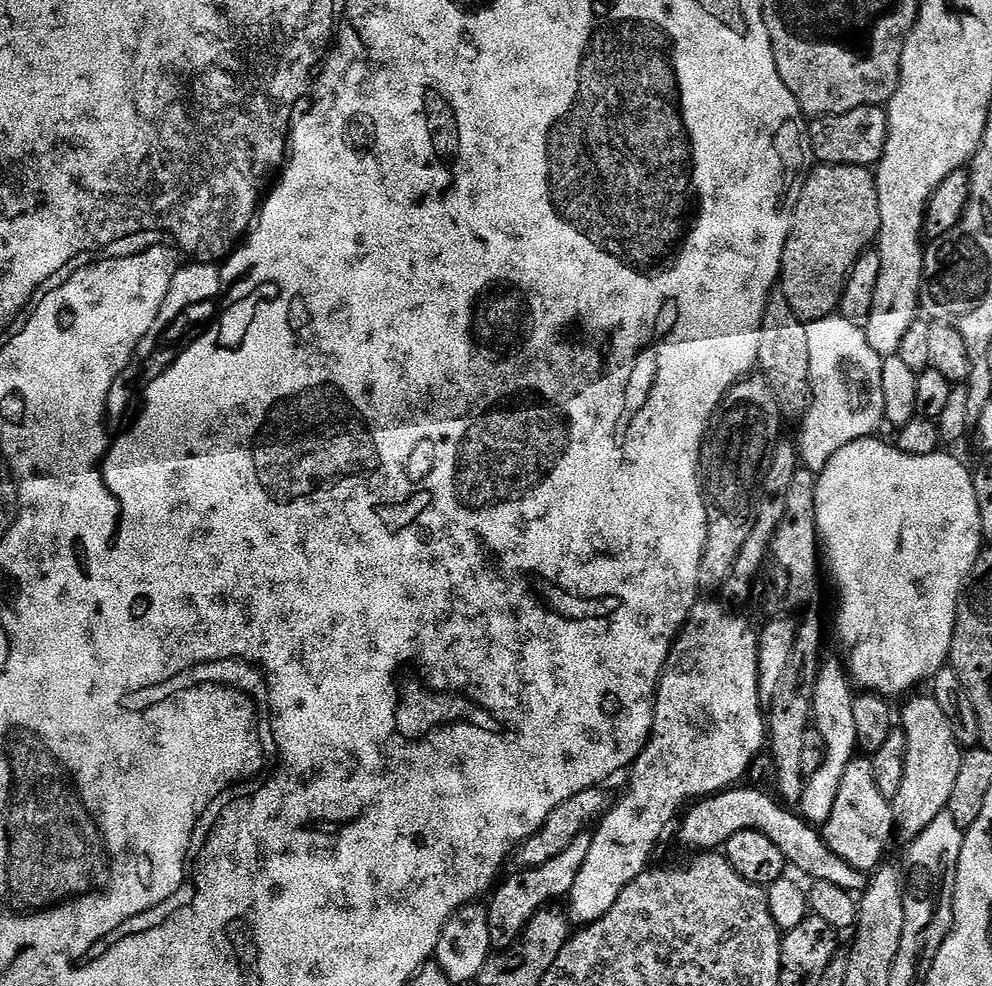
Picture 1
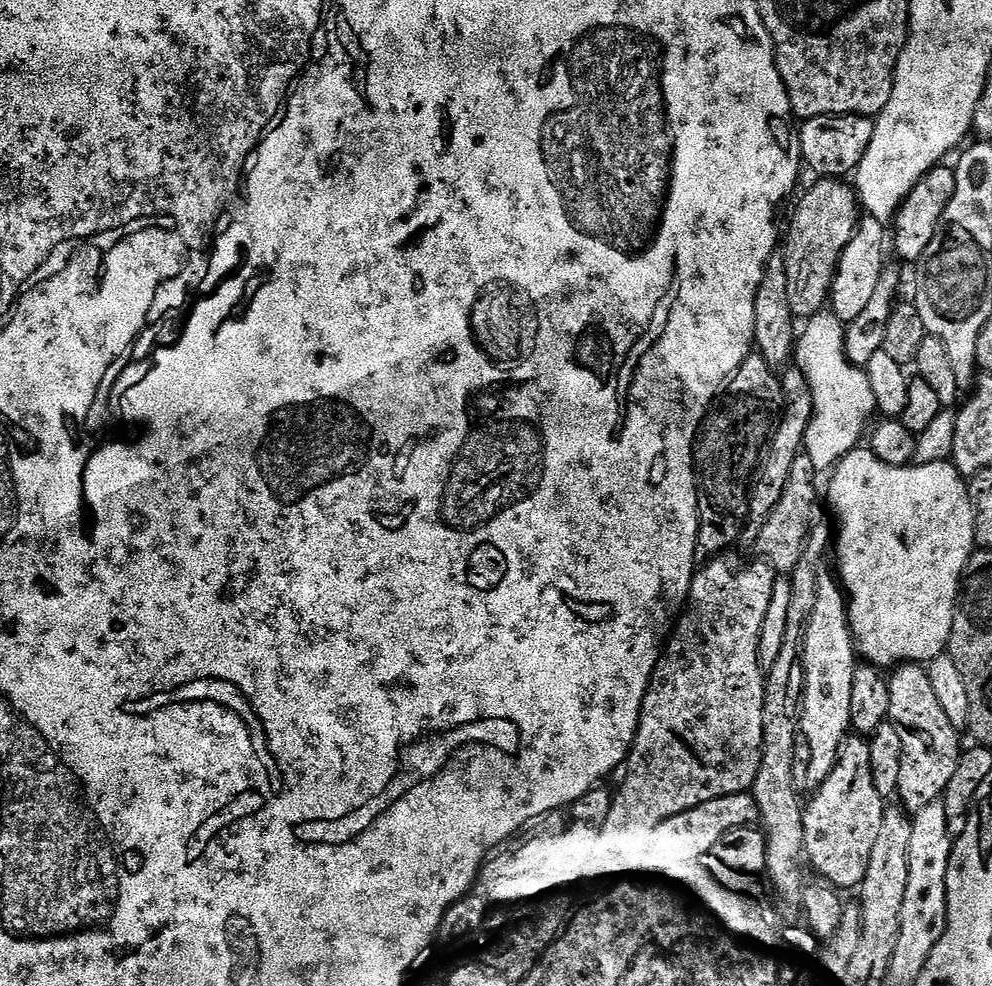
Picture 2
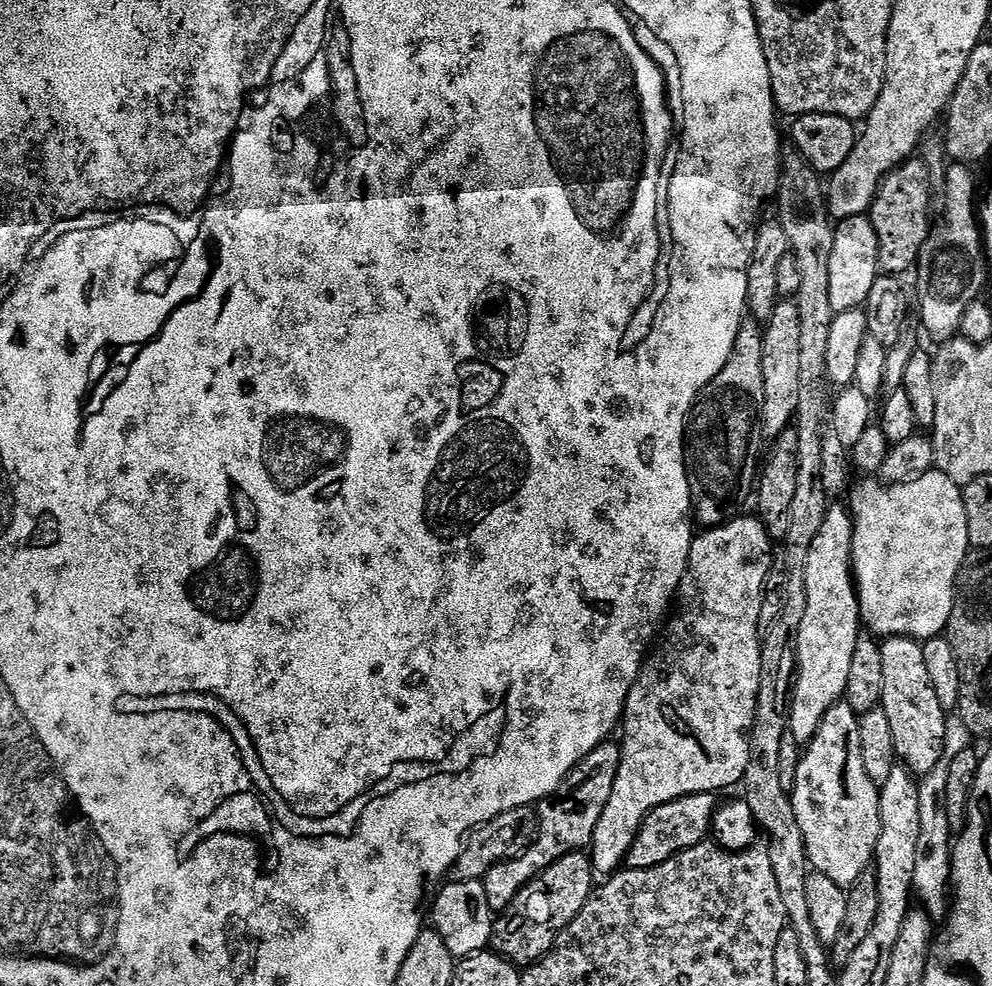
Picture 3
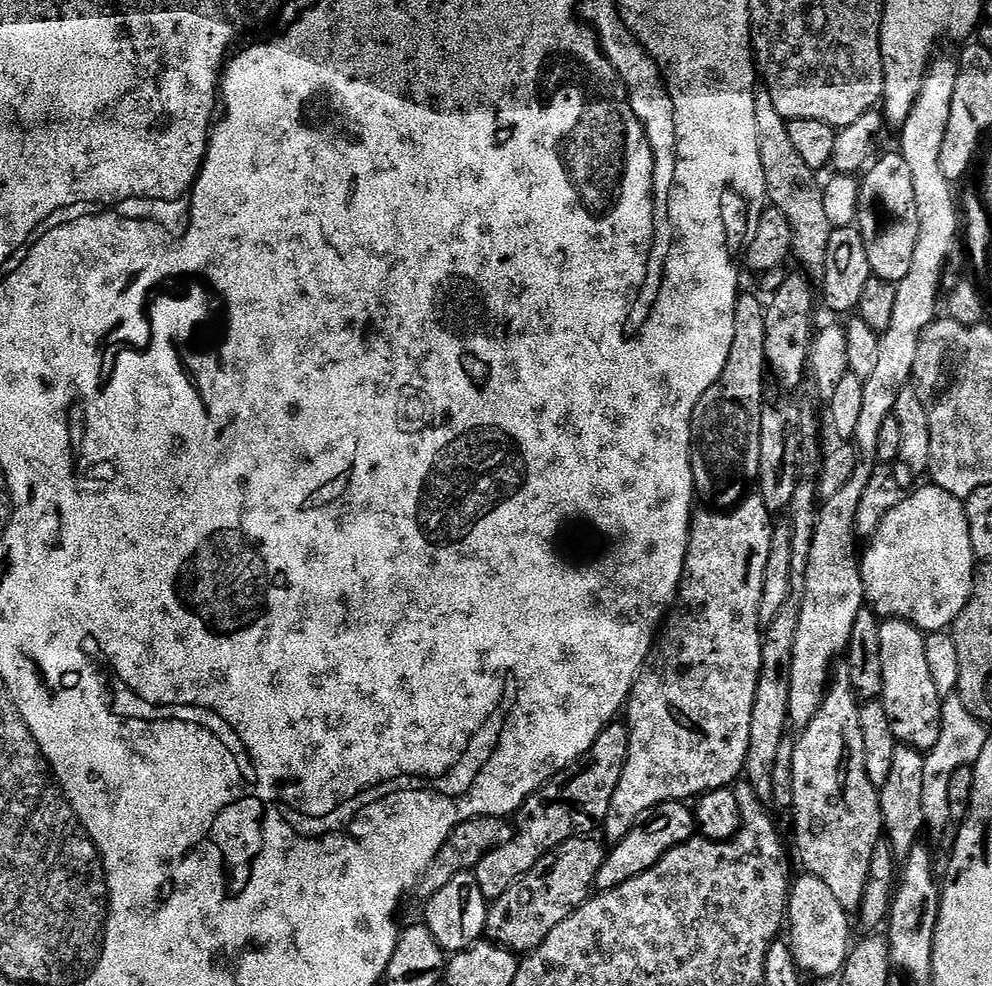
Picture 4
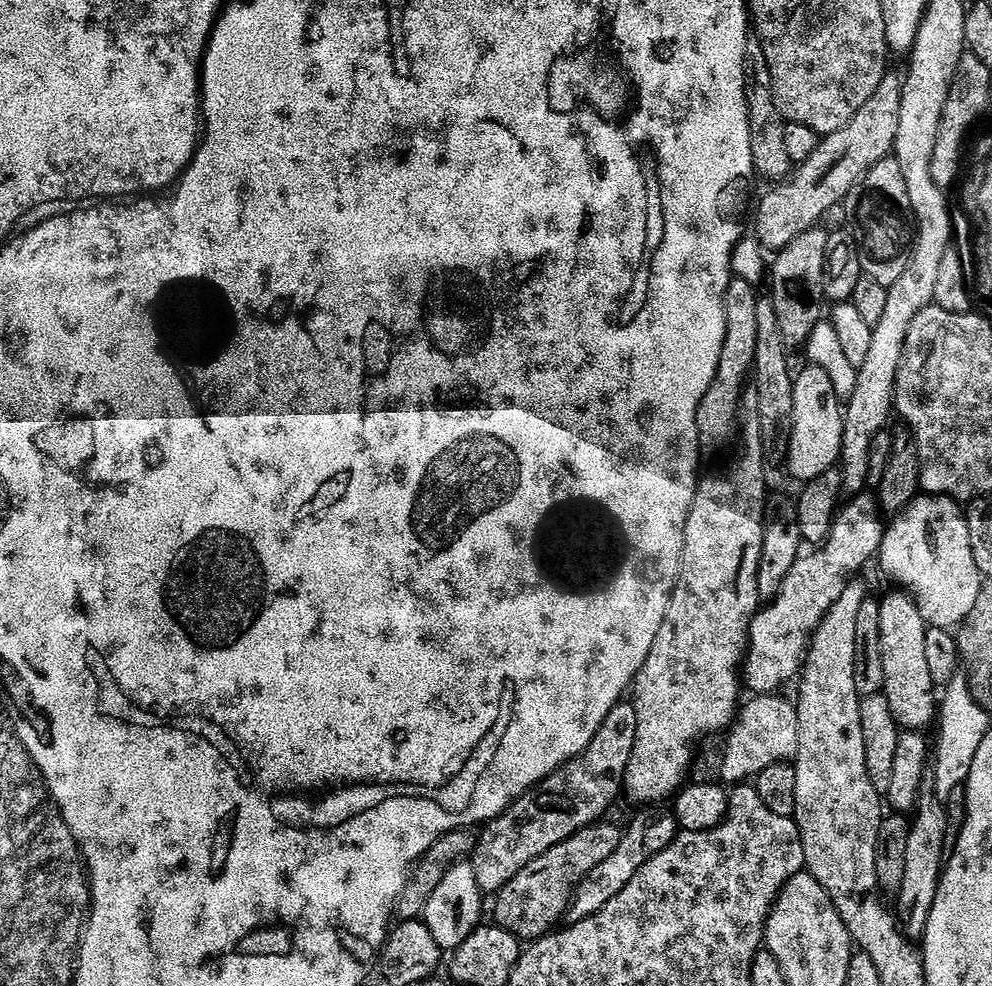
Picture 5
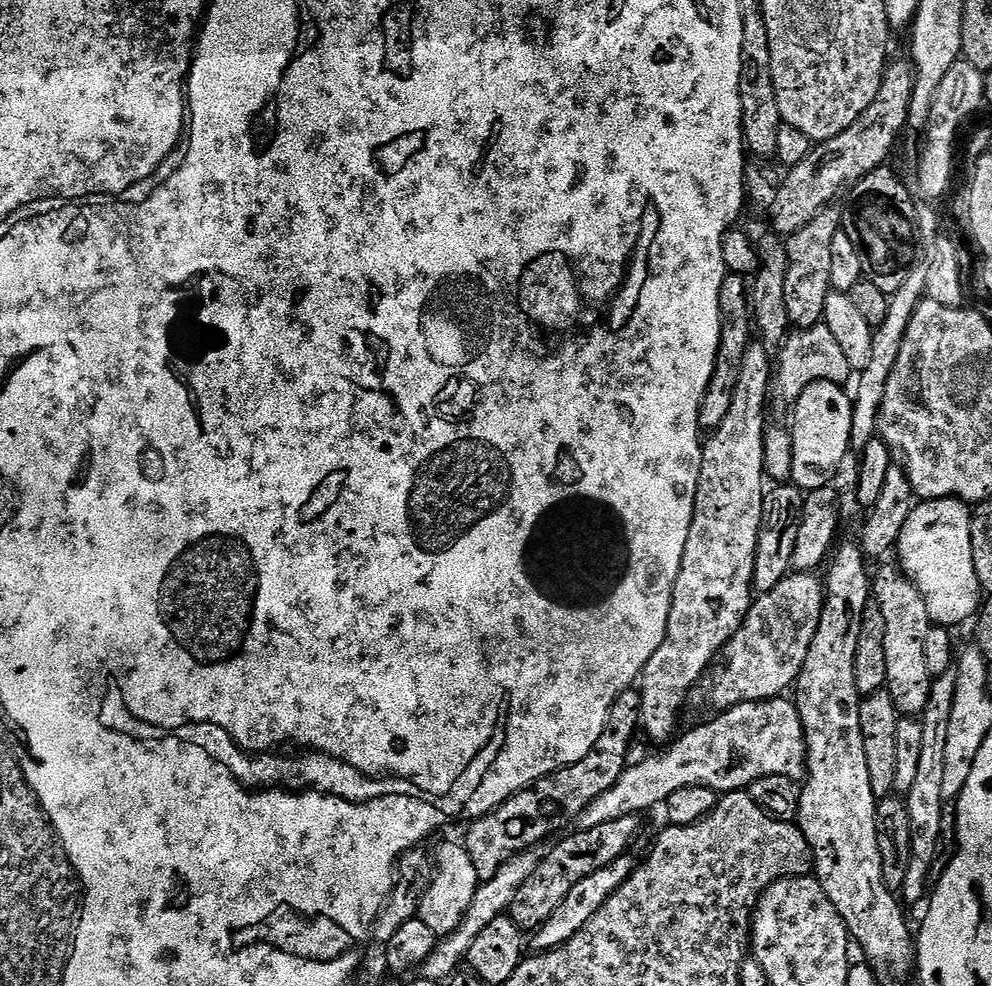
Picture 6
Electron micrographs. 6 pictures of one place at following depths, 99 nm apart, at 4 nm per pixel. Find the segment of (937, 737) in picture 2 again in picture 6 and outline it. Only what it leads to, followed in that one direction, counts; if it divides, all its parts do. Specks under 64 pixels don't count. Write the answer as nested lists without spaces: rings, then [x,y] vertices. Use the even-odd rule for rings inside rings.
[[[895,563],[892,564],[874,576],[874,598],[882,610],[882,618],[886,618],[886,690],[890,698],[894,698],[894,706],[901,717],[920,718],[926,710],[926,702],[930,702],[934,679],[926,668],[925,659],[930,621],[918,586],[912,584]]]

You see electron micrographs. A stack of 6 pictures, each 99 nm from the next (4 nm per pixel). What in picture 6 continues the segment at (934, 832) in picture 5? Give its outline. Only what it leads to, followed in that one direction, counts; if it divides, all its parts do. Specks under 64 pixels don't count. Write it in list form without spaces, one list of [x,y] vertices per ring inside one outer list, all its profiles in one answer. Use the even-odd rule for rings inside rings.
[[[951,670],[935,677],[930,690],[930,702],[926,702],[926,710],[922,717],[922,755],[918,762],[918,775],[914,786],[910,786],[906,794],[912,842],[910,870],[906,874],[906,882],[902,889],[902,900],[905,905],[916,904],[920,899],[921,901],[925,899],[930,888],[928,874],[933,871],[936,856],[942,851],[940,835],[944,832],[944,807],[946,807],[942,794],[942,773],[946,771],[946,738],[950,734],[950,710],[954,710],[955,689],[955,671]]]

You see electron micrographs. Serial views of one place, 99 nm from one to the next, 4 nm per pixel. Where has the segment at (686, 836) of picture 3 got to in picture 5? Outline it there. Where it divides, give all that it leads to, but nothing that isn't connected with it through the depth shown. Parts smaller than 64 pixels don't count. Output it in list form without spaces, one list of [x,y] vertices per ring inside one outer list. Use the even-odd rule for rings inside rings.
[[[660,810],[637,811],[640,813],[629,822],[628,829],[626,827],[623,829],[618,842],[618,850],[614,850],[614,854],[610,854],[610,858],[606,858],[606,862],[594,866],[594,870],[590,870],[590,874],[586,874],[586,878],[582,878],[568,909],[566,917],[568,924],[577,924],[598,914],[598,910],[602,910],[602,906],[606,906],[606,902],[618,898],[618,894],[622,894],[622,890],[626,890],[630,878],[634,878],[634,874],[638,874],[638,870],[642,870],[642,866],[646,866],[646,862],[650,862],[650,858],[654,858],[676,841],[678,825],[675,815],[671,811],[656,811]]]

